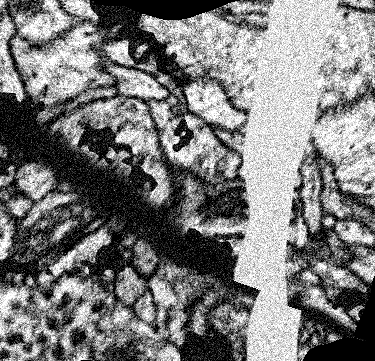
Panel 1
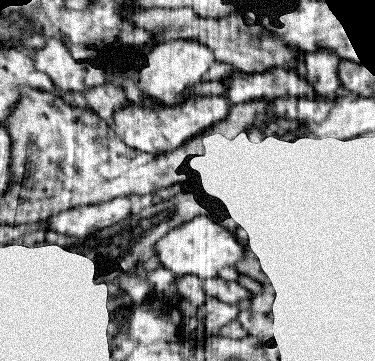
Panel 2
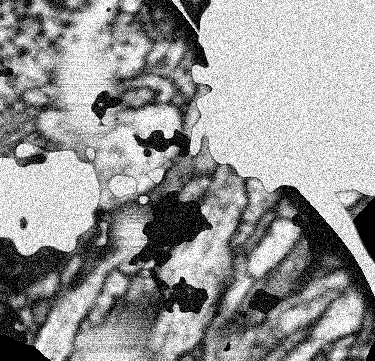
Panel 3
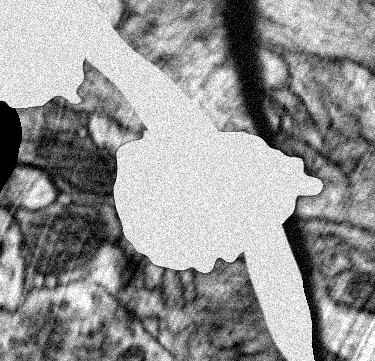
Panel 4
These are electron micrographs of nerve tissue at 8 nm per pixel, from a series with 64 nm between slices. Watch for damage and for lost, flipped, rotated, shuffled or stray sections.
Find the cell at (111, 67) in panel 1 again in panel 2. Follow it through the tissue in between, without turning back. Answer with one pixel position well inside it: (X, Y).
(103, 102)

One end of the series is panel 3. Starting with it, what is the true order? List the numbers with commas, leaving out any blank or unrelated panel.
3, 2, 4, 1

